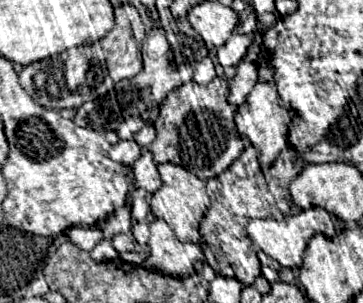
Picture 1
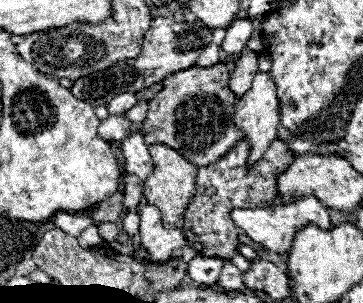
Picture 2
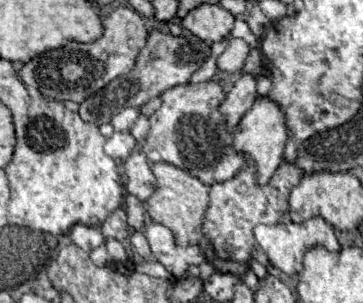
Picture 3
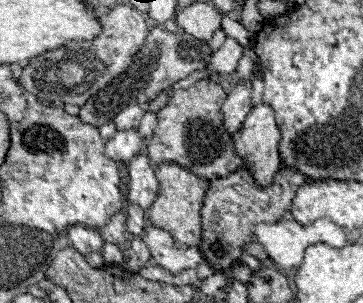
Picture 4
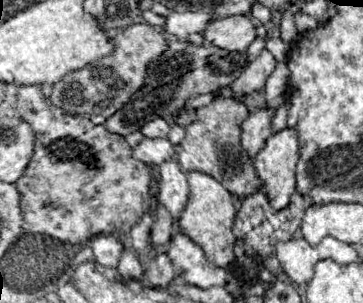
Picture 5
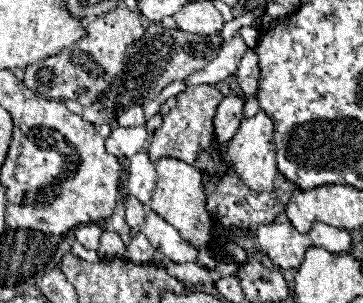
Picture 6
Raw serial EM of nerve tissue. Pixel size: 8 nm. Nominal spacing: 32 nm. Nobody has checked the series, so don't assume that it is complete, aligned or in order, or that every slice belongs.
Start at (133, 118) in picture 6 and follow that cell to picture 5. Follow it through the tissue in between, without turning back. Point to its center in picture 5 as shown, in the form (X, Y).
(158, 128)

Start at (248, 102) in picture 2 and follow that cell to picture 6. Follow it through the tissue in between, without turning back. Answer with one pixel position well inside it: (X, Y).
(251, 154)

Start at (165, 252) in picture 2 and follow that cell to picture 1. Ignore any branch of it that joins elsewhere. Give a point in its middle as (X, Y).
(174, 259)

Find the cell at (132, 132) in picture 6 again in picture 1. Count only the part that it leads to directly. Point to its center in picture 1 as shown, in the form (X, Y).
(125, 152)

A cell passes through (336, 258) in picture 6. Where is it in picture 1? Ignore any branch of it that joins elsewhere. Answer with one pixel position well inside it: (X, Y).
(333, 271)

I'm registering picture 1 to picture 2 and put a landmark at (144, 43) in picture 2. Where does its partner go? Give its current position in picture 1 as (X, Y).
(142, 54)

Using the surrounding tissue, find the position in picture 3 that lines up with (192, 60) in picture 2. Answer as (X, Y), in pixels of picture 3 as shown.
(186, 76)

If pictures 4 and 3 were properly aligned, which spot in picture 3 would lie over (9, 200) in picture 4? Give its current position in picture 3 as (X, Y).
(15, 202)

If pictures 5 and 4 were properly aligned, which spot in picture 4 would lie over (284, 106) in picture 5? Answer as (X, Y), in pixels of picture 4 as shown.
(256, 89)

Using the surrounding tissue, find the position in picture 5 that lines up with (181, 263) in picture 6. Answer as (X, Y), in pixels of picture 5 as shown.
(206, 286)

